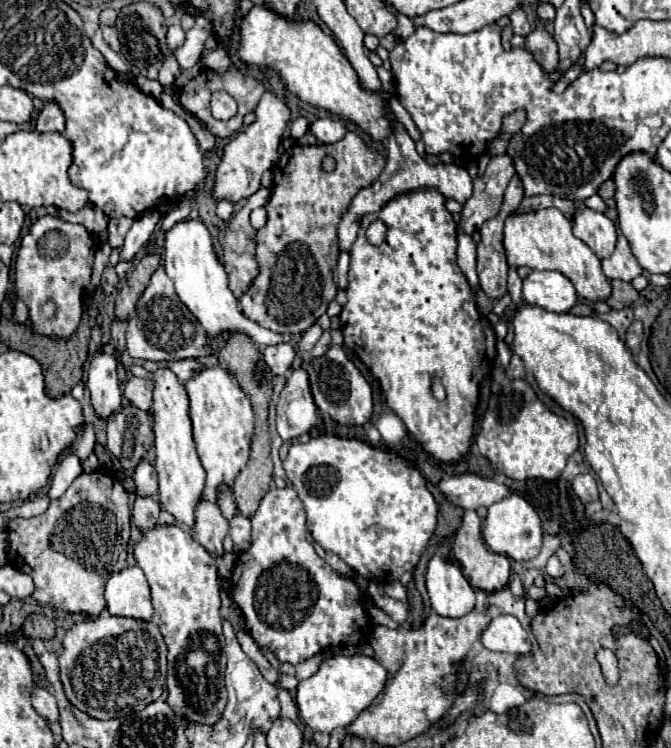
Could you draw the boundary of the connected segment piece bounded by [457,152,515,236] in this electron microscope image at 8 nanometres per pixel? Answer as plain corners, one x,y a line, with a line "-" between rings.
505,152
503,156
491,156
491,162
487,164
487,170
483,176
475,178
473,184
473,196
463,204
461,220
457,222
457,232
473,236
477,226
483,224
483,220
489,220
491,216
497,216
503,204
505,188
515,174
513,160

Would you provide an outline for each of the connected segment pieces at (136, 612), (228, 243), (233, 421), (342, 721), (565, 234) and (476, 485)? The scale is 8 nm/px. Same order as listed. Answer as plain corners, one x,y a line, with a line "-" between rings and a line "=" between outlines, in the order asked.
139,566
111,574
105,586
105,598
107,610
113,616
127,616
147,622
151,622
153,618
149,584
=
261,186
251,198
247,198
247,204
237,212
235,218
231,218
231,220
227,222
227,228
219,234
219,242
221,242
223,252
225,252
223,264
225,264
225,268
227,268
227,274
229,274
229,288
231,288
231,292
233,292
235,298
241,298
241,294
247,292
247,288
253,284
253,280
255,280
257,274
259,274
257,260
255,260
255,242
253,242
255,230
253,230
251,224
249,224
249,214
251,214
253,208
265,206
267,200
269,200
269,188
=
205,368
189,382
185,382
191,400
191,420
193,438
197,444
199,460
207,472
207,482
201,492
201,500
217,502
219,486
231,486
237,474
245,468
249,460
249,446
253,438
253,410
249,398
239,388
237,380
223,368
=
353,654
353,656
333,656
327,660
317,674
303,680
297,688
297,708
301,720
317,732
331,732
335,728
349,726
359,712
363,712
383,690
387,680
385,666
371,656
=
541,208
529,214
511,212
505,218
503,226
503,248
509,266
527,266
531,270
559,270
573,282
577,294
587,300
605,300
611,294
611,284
601,270
601,260
583,240
573,236
571,220
567,220
557,208
=
477,474
447,476
439,482
439,490
459,508
477,510
481,506
489,508
491,504
511,496
511,490
493,480
481,478

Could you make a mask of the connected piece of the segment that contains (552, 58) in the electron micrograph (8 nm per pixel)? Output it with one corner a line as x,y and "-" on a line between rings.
541,26
535,28
535,32
531,32
525,38
525,48
533,54
533,58
543,66
545,72
553,72
557,68
559,56
557,56
557,44
553,40
553,36
543,30

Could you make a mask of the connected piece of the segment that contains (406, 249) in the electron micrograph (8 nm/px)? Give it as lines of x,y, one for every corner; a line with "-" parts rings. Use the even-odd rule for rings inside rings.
415,192
415,196
399,196
399,200
391,200
387,208
361,218
359,236
351,250
347,304
339,314
345,346
353,348
361,362
379,380
387,406
403,420
409,434
439,462
459,462
467,456
473,442
479,382
491,374
497,356
495,330
489,320
483,320
477,312
477,300
455,262
455,248
455,222
445,210
445,200
439,192
-
373,216
389,226
387,236
379,246
371,246
365,240
365,230
373,222
-
433,374
441,378
447,390
443,402
435,400
431,394

